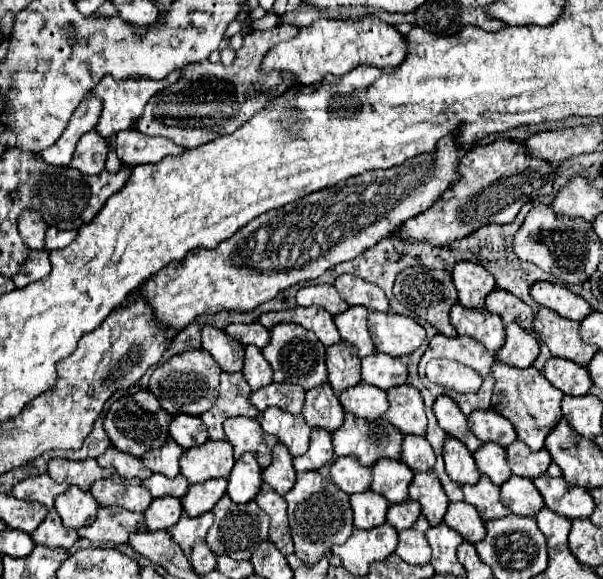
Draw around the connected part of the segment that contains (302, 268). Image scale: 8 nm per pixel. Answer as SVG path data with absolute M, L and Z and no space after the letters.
M444 136L432 154L418 154L388 170L358 174L340 186L334 184L298 202L270 210L270 214L254 218L216 248L198 248L184 260L170 262L138 294L154 306L158 320L176 330L182 330L200 314L254 310L258 304L272 300L280 290L314 280L332 266L354 260L396 232L408 218L428 210L446 186L458 182L460 144L456 136Z

